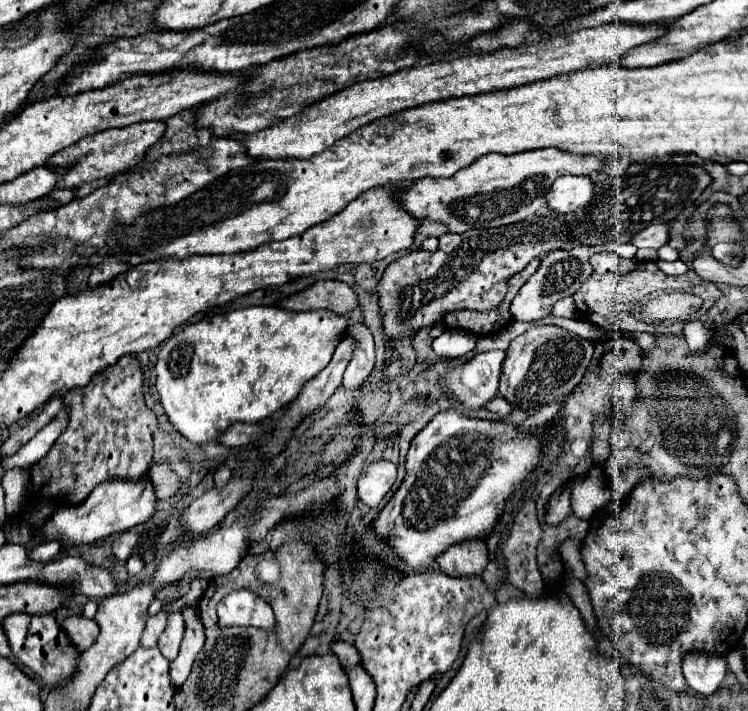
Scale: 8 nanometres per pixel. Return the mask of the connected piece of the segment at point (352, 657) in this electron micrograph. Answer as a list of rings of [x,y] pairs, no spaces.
[[[339,640],[339,642],[335,642],[335,644],[331,646],[331,650],[333,650],[333,654],[339,656],[339,660],[341,660],[341,664],[343,664],[345,670],[361,666],[359,656],[357,656],[357,648],[353,648],[353,644],[347,644],[347,642]]]

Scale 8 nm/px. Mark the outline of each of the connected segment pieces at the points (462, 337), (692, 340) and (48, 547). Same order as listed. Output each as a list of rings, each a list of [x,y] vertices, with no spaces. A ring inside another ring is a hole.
[[[447,328],[439,338],[433,340],[433,350],[441,358],[457,358],[473,350],[475,342],[477,342],[477,336],[473,336],[473,332]]]
[[[687,322],[683,328],[683,336],[689,344],[689,350],[697,352],[709,344],[713,332],[709,328],[705,328],[701,322]]]
[[[43,542],[43,544],[39,544],[39,548],[35,548],[35,550],[31,550],[29,552],[29,556],[33,558],[33,560],[37,560],[37,562],[49,562],[49,560],[53,560],[53,558],[57,558],[59,554],[63,554],[65,550],[63,550],[63,546],[61,546],[61,542]]]

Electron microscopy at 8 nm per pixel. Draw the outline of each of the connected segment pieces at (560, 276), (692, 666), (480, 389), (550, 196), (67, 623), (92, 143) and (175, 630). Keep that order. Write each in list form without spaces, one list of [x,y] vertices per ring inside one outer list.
[[[573,246],[571,250],[555,250],[555,252],[549,252],[541,260],[539,270],[525,282],[525,286],[513,298],[513,302],[511,302],[511,314],[513,314],[513,318],[519,320],[519,322],[531,322],[531,320],[545,318],[553,310],[553,304],[555,302],[559,302],[561,298],[573,296],[577,292],[577,288],[581,288],[589,280],[589,276],[593,274],[593,266],[591,266],[589,258],[595,252],[601,252],[601,250],[603,248],[581,248],[581,246]]]
[[[689,652],[683,660],[683,676],[687,684],[701,694],[713,694],[727,672],[725,656],[709,656],[709,652]]]
[[[491,350],[473,356],[441,378],[441,388],[467,408],[485,406],[495,394],[505,350]]]
[[[561,176],[547,192],[547,204],[559,214],[573,212],[591,204],[595,196],[595,184],[591,176]]]
[[[73,614],[73,616],[65,618],[65,620],[61,622],[61,626],[63,626],[63,630],[71,636],[71,642],[73,642],[81,652],[87,650],[87,648],[93,644],[93,640],[97,640],[97,632],[99,632],[97,622],[85,618],[83,614]]]
[[[139,122],[127,128],[119,128],[119,130],[103,130],[99,134],[85,136],[77,144],[57,152],[55,156],[47,160],[45,166],[49,168],[49,164],[53,164],[53,168],[65,168],[65,164],[69,164],[69,172],[65,172],[65,176],[55,184],[55,190],[57,188],[79,188],[81,184],[93,182],[97,178],[133,168],[143,158],[143,154],[149,150],[149,146],[153,146],[163,136],[163,132],[165,132],[165,122]]]
[[[181,612],[171,613],[167,620],[165,631],[161,634],[161,638],[159,638],[159,650],[171,662],[177,658],[179,644],[183,640],[183,632],[185,632],[185,622],[183,622]]]

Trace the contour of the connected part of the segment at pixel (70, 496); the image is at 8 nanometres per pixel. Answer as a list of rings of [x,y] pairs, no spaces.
[[[121,356],[115,366],[97,372],[85,388],[69,390],[69,398],[79,398],[79,400],[69,402],[69,424],[65,432],[61,432],[53,448],[33,466],[29,504],[33,502],[33,498],[45,498],[45,496],[51,496],[55,504],[79,504],[97,484],[105,480],[121,478],[135,482],[147,476],[153,456],[153,432],[157,428],[157,416],[153,414],[151,408],[147,408],[141,384],[143,384],[143,374],[139,370],[139,362],[135,360],[135,356]]]

